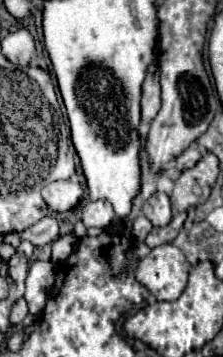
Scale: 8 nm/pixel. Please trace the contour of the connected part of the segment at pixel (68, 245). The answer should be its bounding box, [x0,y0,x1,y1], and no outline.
[52,232,77,263]

